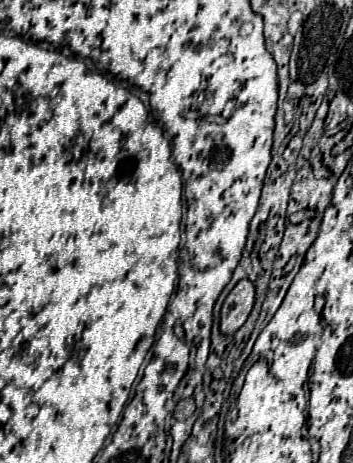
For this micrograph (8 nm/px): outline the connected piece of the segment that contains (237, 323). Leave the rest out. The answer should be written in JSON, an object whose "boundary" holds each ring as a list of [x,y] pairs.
{"boundary":[[[242,279],[228,293],[228,297],[222,305],[220,331],[224,335],[234,335],[248,319],[252,307],[254,307],[254,285],[248,279]]]}

